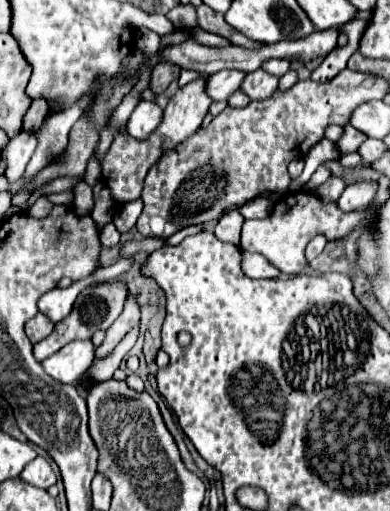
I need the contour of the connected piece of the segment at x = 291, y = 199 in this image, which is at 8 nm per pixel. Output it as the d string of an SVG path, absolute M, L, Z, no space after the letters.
M308 191L288 193L288 195L278 197L278 201L274 203L274 209L272 209L268 219L244 221L240 245L246 251L256 251L256 253L264 255L282 273L296 275L296 273L302 273L304 267L308 264L305 258L305 249L308 241L314 235L324 233L328 239L340 239L348 231L352 231L356 225L368 223L372 217L374 217L374 209L342 213L336 207L336 203L324 203L316 195L312 195Z

